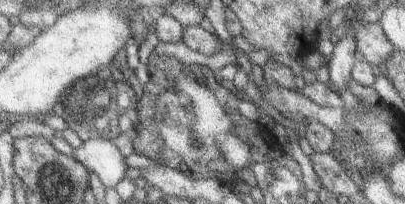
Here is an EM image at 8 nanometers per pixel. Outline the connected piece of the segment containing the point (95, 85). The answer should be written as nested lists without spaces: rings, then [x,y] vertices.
[[[95,74],[82,77],[64,89],[50,112],[52,115],[60,116],[81,142],[94,138],[114,140],[119,135],[118,117],[134,112],[136,101],[134,91],[125,81],[116,82],[111,77],[101,79]]]

